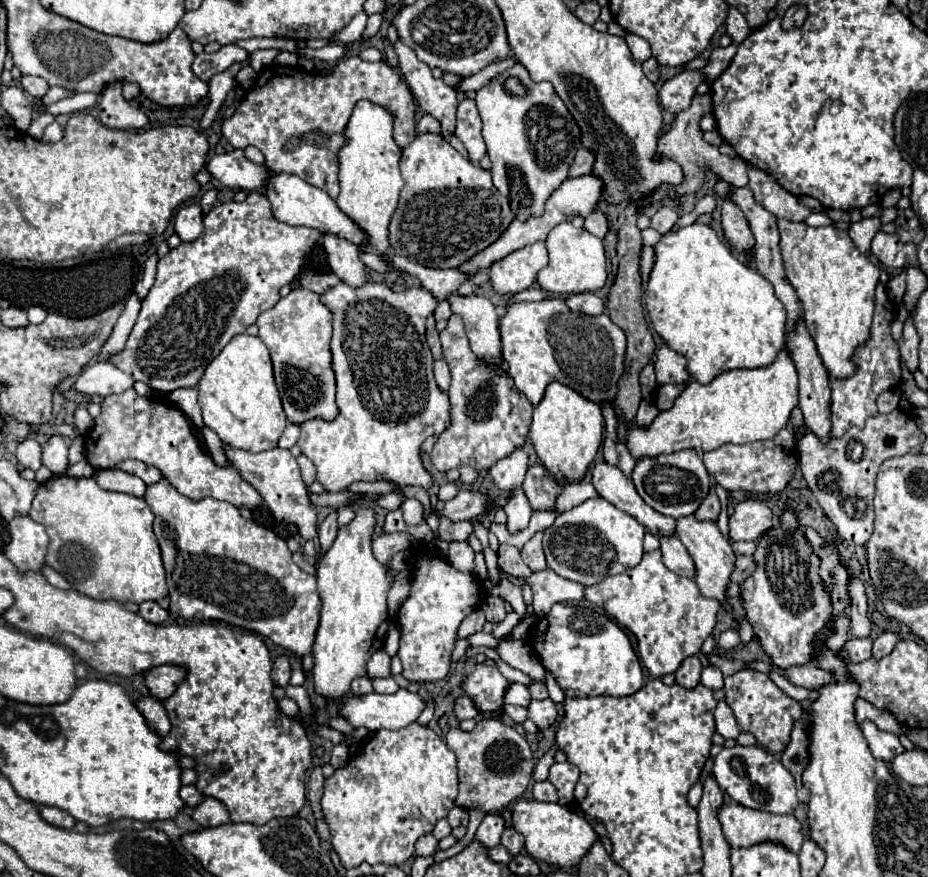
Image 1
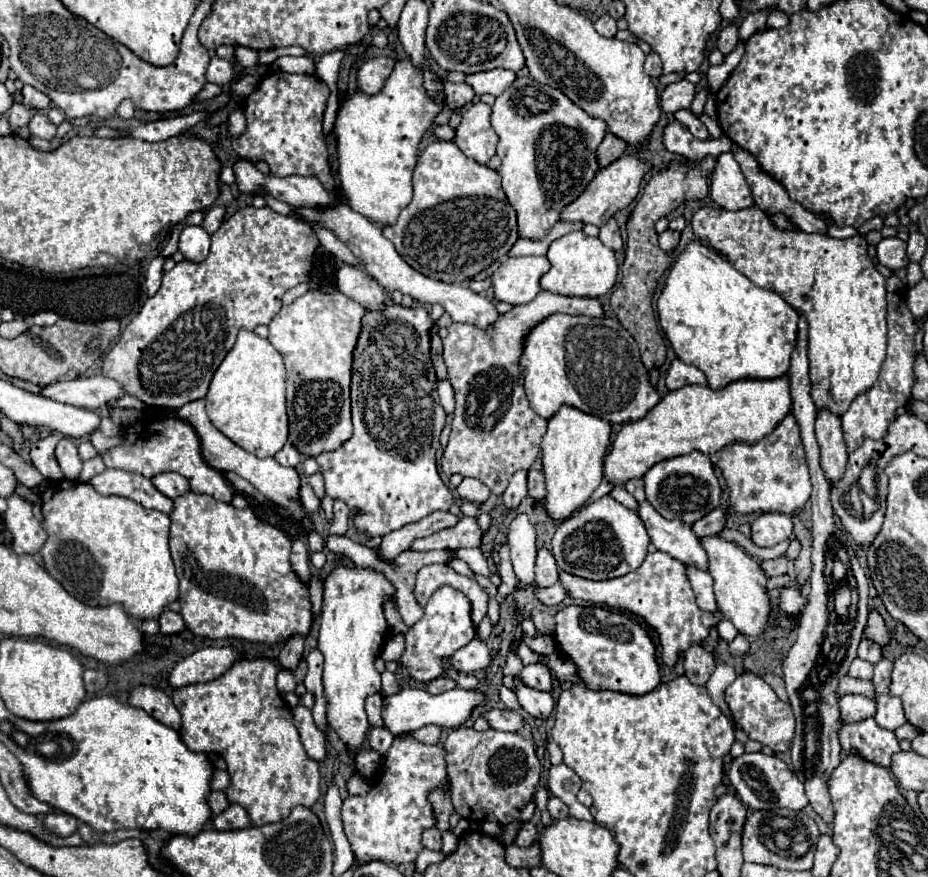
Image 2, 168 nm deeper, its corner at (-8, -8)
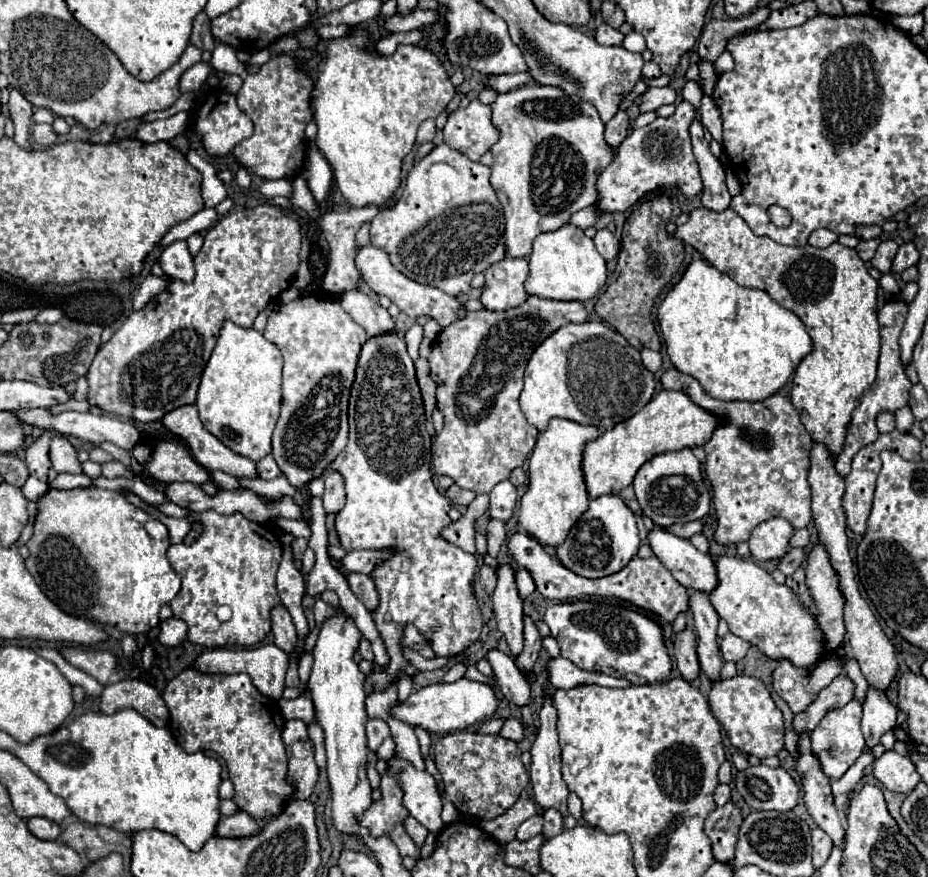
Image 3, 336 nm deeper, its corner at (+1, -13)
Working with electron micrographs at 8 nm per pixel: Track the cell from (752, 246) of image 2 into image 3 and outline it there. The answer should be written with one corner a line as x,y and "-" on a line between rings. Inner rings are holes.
693,209
689,221
681,225
675,235
681,241
691,243
691,247
697,249
707,263
711,263
721,273
729,275
737,285
763,289
775,303
793,311
803,321
809,337
813,339
815,349
799,363
789,397
795,409
799,411
801,423
811,435
811,439
815,443
823,443
829,449
831,459
835,461
845,445
847,425
851,423
851,411
859,405
863,393
871,389
877,375
879,359
879,325
875,311
879,285
869,275
857,251
843,247
841,243
833,243
825,249
817,249
811,245
787,247
775,243
769,237
757,237
733,209
725,209
721,213
715,213
711,209

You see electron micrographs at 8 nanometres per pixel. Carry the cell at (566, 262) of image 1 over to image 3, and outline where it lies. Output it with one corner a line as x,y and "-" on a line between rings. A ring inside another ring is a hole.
567,223
555,231
541,233
533,241
533,253
529,257
529,275
525,279
525,291
543,299
563,299
563,301
587,301
597,295
597,291
607,281
605,259
599,255
593,239
589,239
583,229

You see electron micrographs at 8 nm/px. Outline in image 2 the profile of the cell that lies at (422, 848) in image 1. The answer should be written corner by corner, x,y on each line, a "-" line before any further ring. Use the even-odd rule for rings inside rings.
430,828
422,834
422,844
428,850
442,850
442,832
438,828

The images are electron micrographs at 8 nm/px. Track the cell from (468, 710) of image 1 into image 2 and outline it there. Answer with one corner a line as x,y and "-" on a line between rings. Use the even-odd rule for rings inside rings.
490,708
482,714
482,718
494,728
494,730
502,730
502,732
518,732
522,728
522,718
518,712
514,710
498,710
498,708

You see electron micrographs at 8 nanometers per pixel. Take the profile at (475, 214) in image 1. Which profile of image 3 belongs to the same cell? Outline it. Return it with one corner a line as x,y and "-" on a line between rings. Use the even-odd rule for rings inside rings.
447,143
437,145
411,167
401,199
371,221
371,245
383,249
405,277
437,287
451,297
465,295
471,279
505,257
503,207
489,183
491,169
471,161

